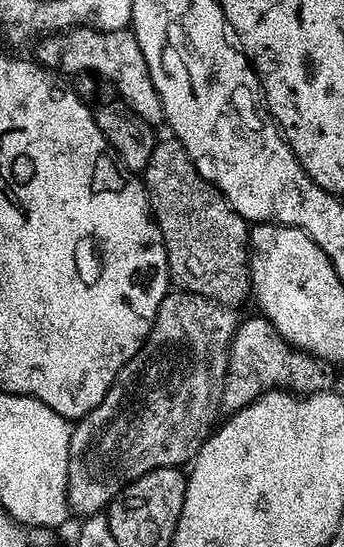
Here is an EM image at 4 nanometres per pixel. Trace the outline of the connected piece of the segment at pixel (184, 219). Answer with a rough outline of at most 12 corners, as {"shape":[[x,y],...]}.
{"shape":[[177,138],[144,173],[175,289],[251,295],[248,224]]}

